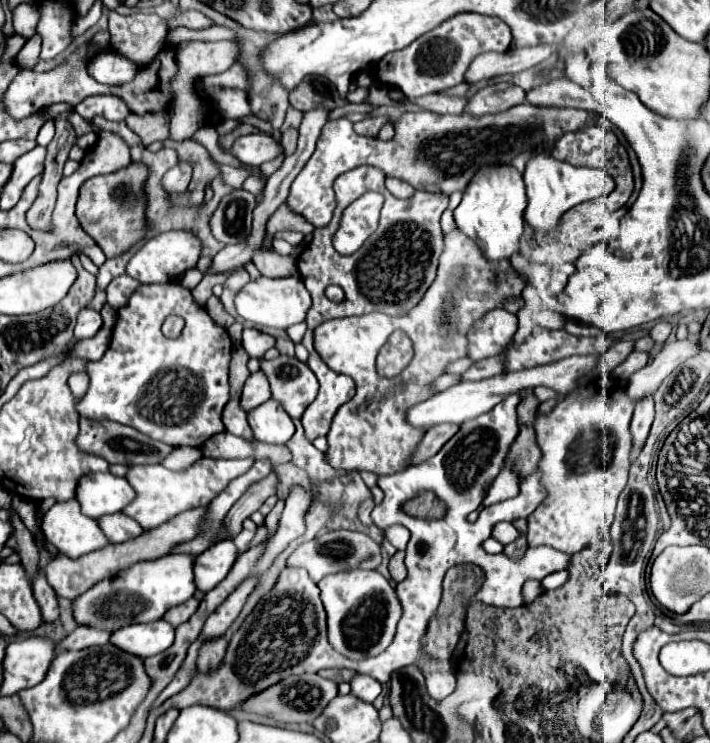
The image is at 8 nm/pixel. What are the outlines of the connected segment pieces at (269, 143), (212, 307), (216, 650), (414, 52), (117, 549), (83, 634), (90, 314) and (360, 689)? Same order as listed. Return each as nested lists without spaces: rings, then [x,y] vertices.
[[[258,132],[258,134],[248,134],[248,136],[236,138],[228,152],[244,164],[260,166],[262,162],[268,162],[274,156],[278,156],[282,152],[282,146],[276,144],[272,136]]]
[[[212,296],[212,298],[206,302],[206,312],[208,312],[210,318],[212,318],[216,324],[220,324],[222,328],[230,328],[230,326],[234,324],[234,318],[224,310],[222,302],[220,302],[216,296]]]
[[[218,638],[218,640],[212,640],[212,642],[206,642],[202,648],[200,648],[200,656],[198,656],[198,670],[200,674],[208,674],[210,670],[216,670],[226,654],[226,640],[224,638]]]
[[[462,12],[434,30],[416,38],[410,46],[386,54],[374,68],[374,76],[382,84],[398,86],[409,99],[420,98],[430,92],[448,90],[464,82],[464,74],[470,62],[480,56],[480,52],[504,52],[510,46],[510,26],[494,16],[484,16],[476,12]]]
[[[198,506],[198,508],[186,510],[186,512],[170,518],[170,520],[164,522],[162,526],[142,532],[142,534],[140,534],[138,538],[134,538],[134,540],[128,540],[128,542],[122,542],[122,544],[108,544],[108,546],[104,546],[102,550],[94,550],[94,552],[84,554],[84,556],[80,556],[80,558],[76,558],[76,560],[58,554],[54,560],[50,560],[50,562],[46,564],[46,578],[50,580],[50,586],[54,586],[54,590],[56,590],[58,596],[68,598],[68,600],[76,600],[80,594],[84,594],[86,590],[90,590],[90,588],[92,588],[94,584],[98,584],[100,580],[104,580],[104,578],[114,578],[116,574],[120,574],[122,570],[126,570],[128,566],[132,566],[132,564],[136,564],[136,562],[162,558],[162,556],[170,554],[170,550],[176,548],[178,544],[196,538],[198,532],[200,532],[200,526],[202,526],[204,520],[206,520],[206,514],[208,514],[208,506]]]
[[[82,624],[72,634],[68,634],[66,640],[58,642],[56,650],[60,652],[60,650],[68,650],[68,648],[80,650],[80,648],[86,648],[86,646],[102,646],[108,640],[110,640],[110,632],[108,630],[98,630],[94,626]]]
[[[86,308],[86,310],[82,310],[82,314],[78,314],[78,324],[74,328],[74,338],[78,338],[78,340],[90,338],[100,328],[102,328],[102,316],[96,310]]]
[[[358,674],[352,682],[352,694],[364,702],[374,702],[376,696],[380,694],[380,682],[370,678],[370,676],[364,676],[364,674]]]

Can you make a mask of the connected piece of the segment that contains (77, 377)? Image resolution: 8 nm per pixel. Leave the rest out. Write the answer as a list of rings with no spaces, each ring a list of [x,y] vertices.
[[[76,372],[71,374],[68,385],[73,393],[75,400],[80,400],[86,394],[89,386],[89,377],[85,372]]]

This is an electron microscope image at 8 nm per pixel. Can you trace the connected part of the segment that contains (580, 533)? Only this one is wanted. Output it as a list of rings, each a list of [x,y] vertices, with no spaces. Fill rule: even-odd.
[[[602,376],[570,392],[546,416],[536,414],[536,438],[542,450],[538,468],[548,490],[546,500],[528,516],[528,544],[552,546],[576,554],[590,540],[606,536],[614,518],[618,494],[624,490],[630,468],[630,418],[634,402],[626,398],[624,384]]]

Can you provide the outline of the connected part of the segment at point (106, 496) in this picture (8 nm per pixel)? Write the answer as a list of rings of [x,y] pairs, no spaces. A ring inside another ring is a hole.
[[[110,472],[88,474],[82,478],[76,500],[86,516],[98,520],[104,514],[122,512],[134,500],[134,488],[126,478],[118,478]]]

